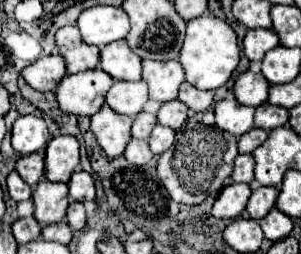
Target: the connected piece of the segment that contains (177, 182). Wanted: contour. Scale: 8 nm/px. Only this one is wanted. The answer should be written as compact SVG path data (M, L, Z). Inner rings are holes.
M187 120L177 132L175 142L165 150L157 162L159 180L179 204L201 204L209 196L217 196L225 184L225 178L231 174L233 182L251 182L255 160L251 154L239 154L237 158L237 138L217 126L205 126L197 120ZM235 160L235 168L233 168Z

